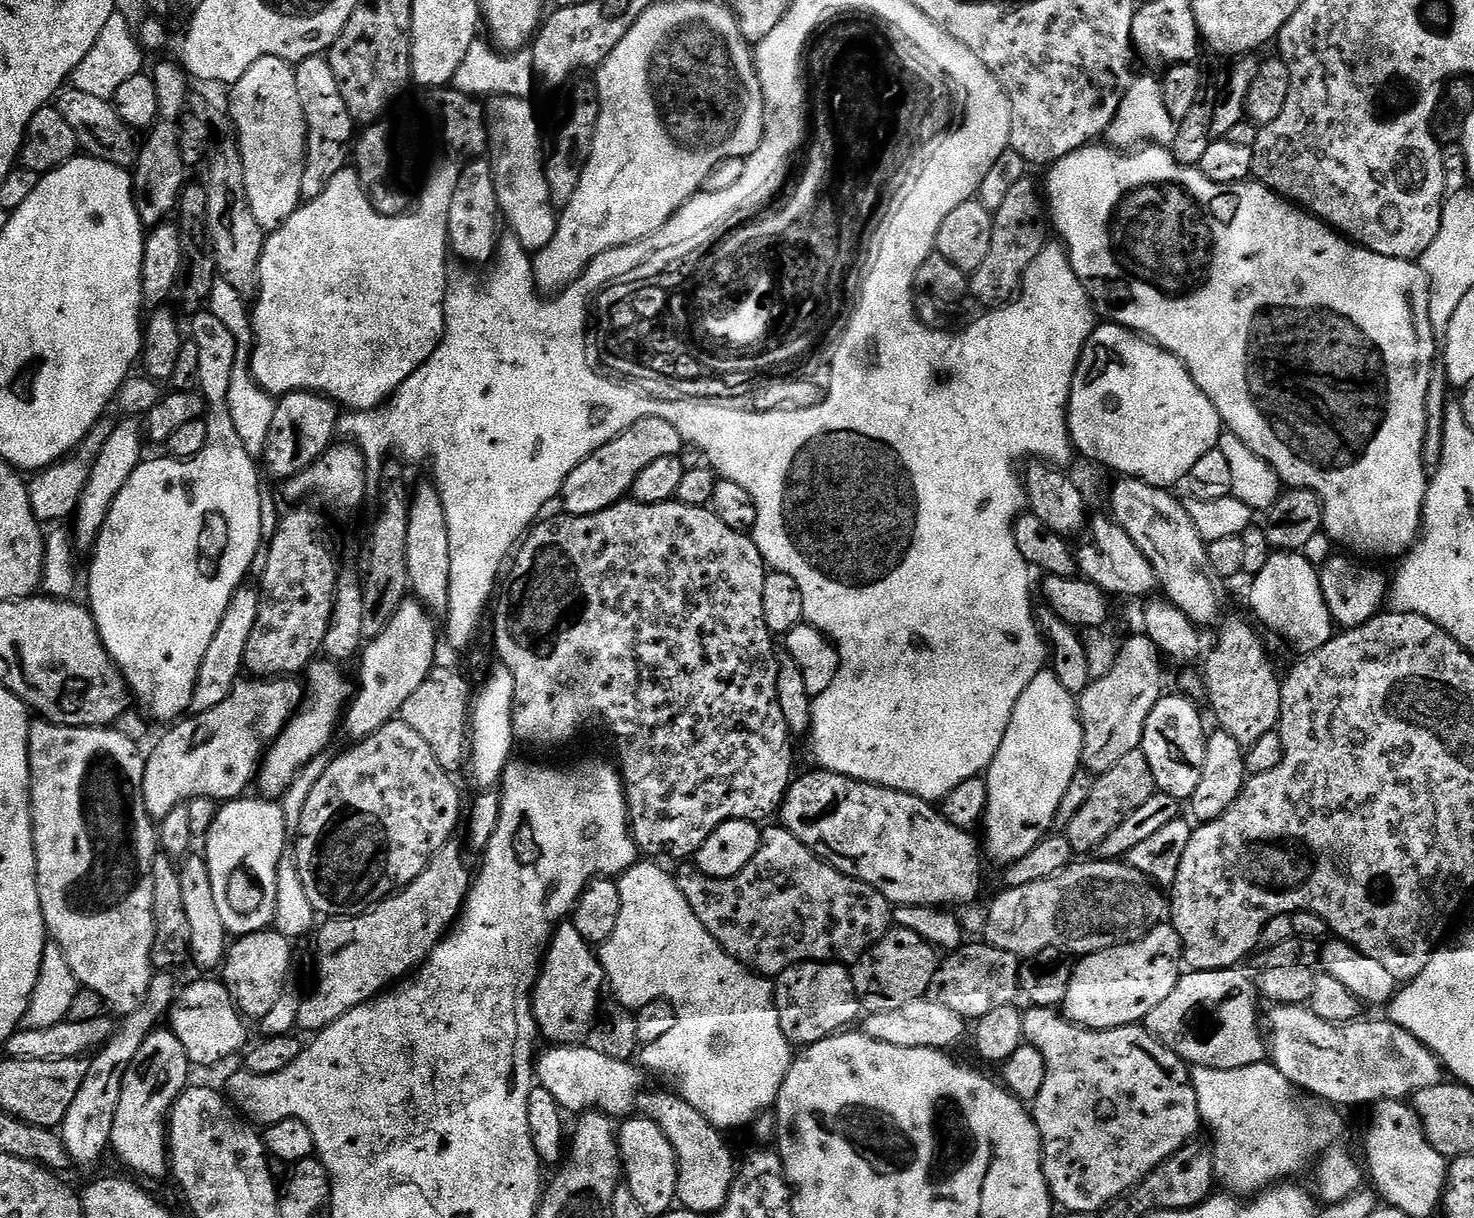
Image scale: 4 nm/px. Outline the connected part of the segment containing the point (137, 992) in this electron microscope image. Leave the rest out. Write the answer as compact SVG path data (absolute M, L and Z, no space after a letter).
M36 722L28 730L28 765L30 766L30 790L32 791L32 837L36 847L36 885L38 898L42 902L44 925L48 928L51 943L57 944L70 962L80 988L94 990L101 998L103 1007L109 1013L117 1012L117 1017L124 1017L130 1010L136 1009L154 975L152 967L152 942L154 926L154 878L152 867L158 854L158 828L151 816L144 811L142 798L142 778L144 777L145 757L140 756L136 744L124 732L115 732L115 727L107 728L71 728L61 724Z

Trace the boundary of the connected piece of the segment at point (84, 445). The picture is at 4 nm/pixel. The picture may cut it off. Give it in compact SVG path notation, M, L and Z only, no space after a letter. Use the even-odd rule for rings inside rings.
M106 414L91 427L90 433L82 440L75 451L69 452L62 460L51 467L41 469L35 473L28 484L28 494L30 496L31 510L38 521L42 524L68 519L75 513L77 503L80 501L82 490L85 489L86 482L89 481L90 472L94 468L98 454L102 452L106 441L114 434L117 419Z

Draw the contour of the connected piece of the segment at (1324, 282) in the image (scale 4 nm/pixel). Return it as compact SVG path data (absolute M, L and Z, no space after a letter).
M1089 146L1079 148L1077 152L1066 154L1064 158L1057 161L1047 169L1048 181L1042 184L1042 192L1046 197L1046 212L1050 217L1051 227L1056 227L1056 232L1060 235L1059 243L1066 249L1068 262L1074 274L1079 278L1082 286L1087 292L1089 301L1097 317L1105 321L1120 324L1123 328L1131 328L1133 332L1149 339L1157 344L1159 348L1165 348L1170 354L1174 354L1186 366L1186 370L1194 378L1194 382L1210 398L1210 402L1218 410L1223 427L1229 432L1233 432L1258 458L1262 458L1279 474L1281 481L1288 488L1309 488L1314 495L1320 499L1320 505L1324 508L1324 527L1329 541L1341 544L1349 553L1361 552L1364 556L1397 556L1403 557L1416 543L1422 531L1422 517L1424 515L1424 499L1428 493L1429 473L1423 464L1423 440L1424 431L1427 426L1427 416L1424 406L1427 396L1429 382L1432 380L1434 369L1434 339L1435 333L1430 326L1430 314L1428 313L1428 287L1424 279L1424 272L1419 263L1411 260L1399 260L1398 258L1386 258L1382 254L1374 254L1369 248L1362 248L1352 243L1351 240L1340 235L1339 232L1328 227L1314 216L1309 216L1303 208L1298 208L1294 204L1289 204L1287 200L1277 196L1268 187L1259 182L1243 182L1238 184L1218 184L1208 180L1200 172L1199 167L1188 167L1179 165L1169 149L1164 146L1140 146L1135 150L1117 150L1111 146L1096 148L1100 146Z

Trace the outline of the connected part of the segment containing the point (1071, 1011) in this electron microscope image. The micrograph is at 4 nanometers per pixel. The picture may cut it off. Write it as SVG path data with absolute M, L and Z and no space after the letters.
M1161 922L1140 940L1079 957L1072 968L1062 1005L1064 1019L1082 1028L1091 1028L1093 1032L1140 1024L1180 981L1182 968L1178 961L1181 956L1178 934L1171 923Z

